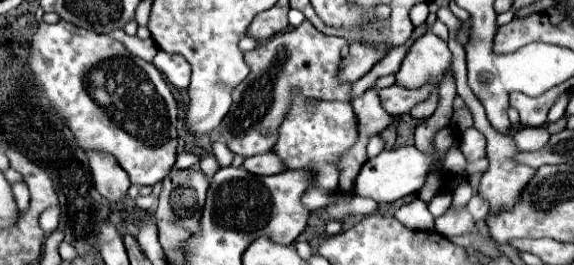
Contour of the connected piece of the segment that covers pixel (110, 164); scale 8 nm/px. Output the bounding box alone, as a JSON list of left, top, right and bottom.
[86,151,130,203]

